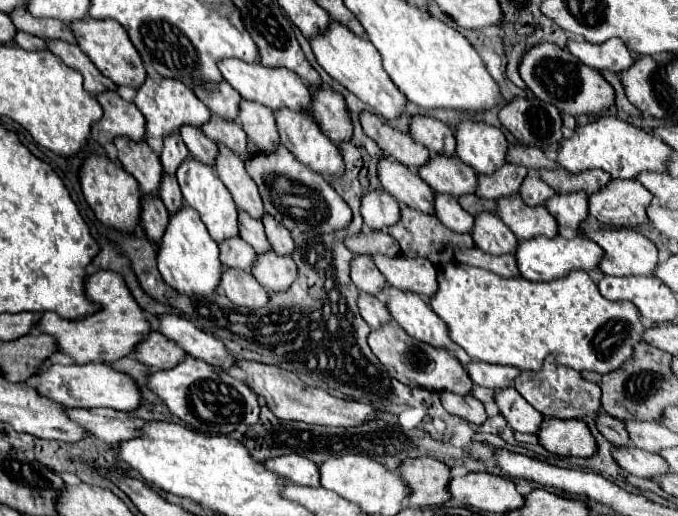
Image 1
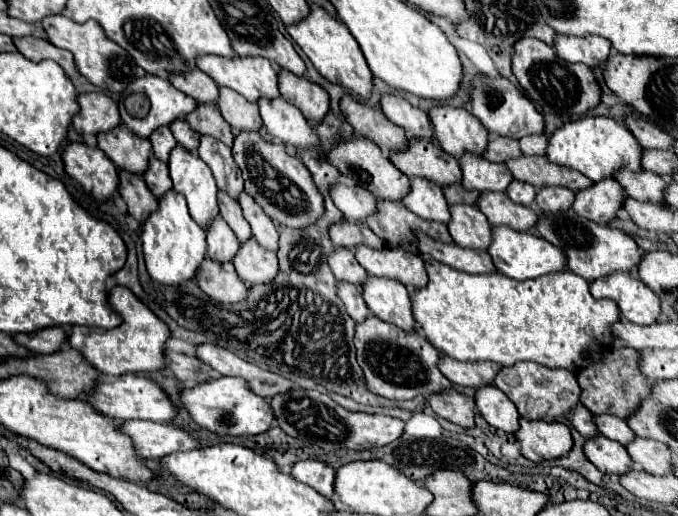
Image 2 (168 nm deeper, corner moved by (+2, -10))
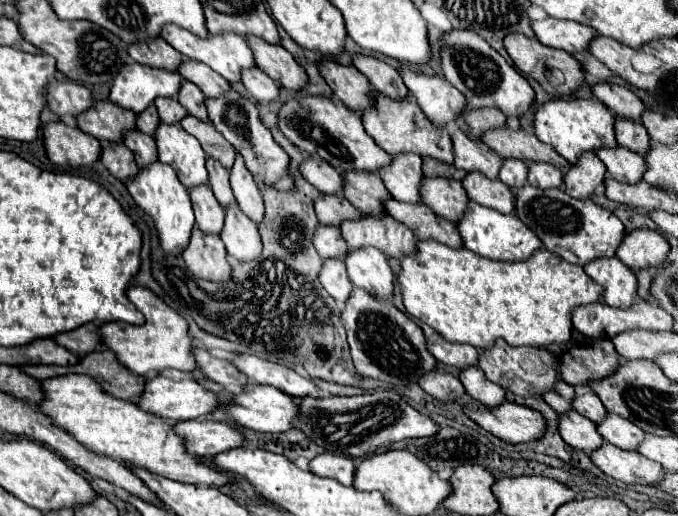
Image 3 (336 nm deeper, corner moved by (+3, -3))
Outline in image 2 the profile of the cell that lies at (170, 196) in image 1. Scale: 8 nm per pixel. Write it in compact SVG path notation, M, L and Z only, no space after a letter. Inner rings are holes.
M151 156L151 162L149 162L149 170L145 172L145 184L147 188L153 192L153 196L159 200L163 198L173 186L171 186L171 178L169 178L169 168L167 164L159 162L155 156Z

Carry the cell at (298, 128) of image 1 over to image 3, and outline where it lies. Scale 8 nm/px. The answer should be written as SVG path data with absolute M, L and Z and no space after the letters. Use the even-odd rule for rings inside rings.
M252 67L242 73L242 85L256 101L278 101L278 85L258 67Z

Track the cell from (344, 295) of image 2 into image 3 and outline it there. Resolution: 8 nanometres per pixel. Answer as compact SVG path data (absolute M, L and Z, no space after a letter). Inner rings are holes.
M324 259L322 261L320 283L338 303L344 303L350 297L352 283L350 283L350 279L346 275L346 267L340 259Z

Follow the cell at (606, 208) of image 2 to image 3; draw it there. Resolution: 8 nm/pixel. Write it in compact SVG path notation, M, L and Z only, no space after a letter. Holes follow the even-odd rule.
M584 155L580 163L564 171L566 193L574 199L588 199L598 185L604 183L606 167L596 155Z

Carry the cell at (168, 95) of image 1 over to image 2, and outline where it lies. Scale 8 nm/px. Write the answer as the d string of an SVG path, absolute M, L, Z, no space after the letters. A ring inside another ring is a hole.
M147 74L143 78L137 78L135 82L131 82L125 90L125 96L119 100L119 112L121 112L121 120L123 124L133 130L139 138L149 138L149 134L153 134L153 130L161 128L161 126L169 126L171 122L179 120L179 118L185 118L187 114L191 114L195 108L197 108L197 100L181 94L181 90L177 90L169 80L163 80L159 76L153 76L153 74ZM139 96L141 96L141 102L147 104L145 108L145 114L139 118L137 112L135 112L135 102L139 102Z

